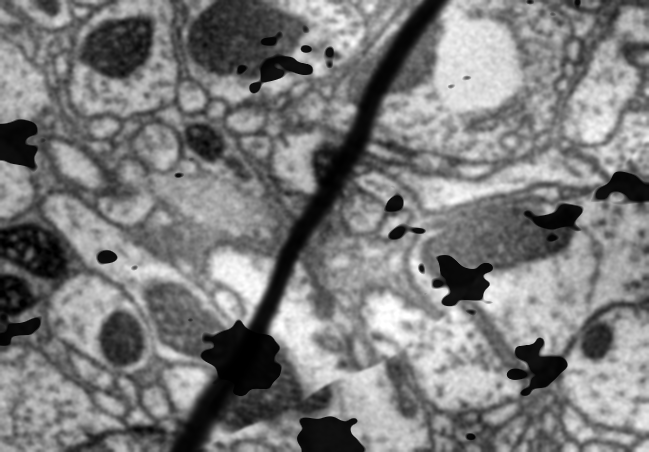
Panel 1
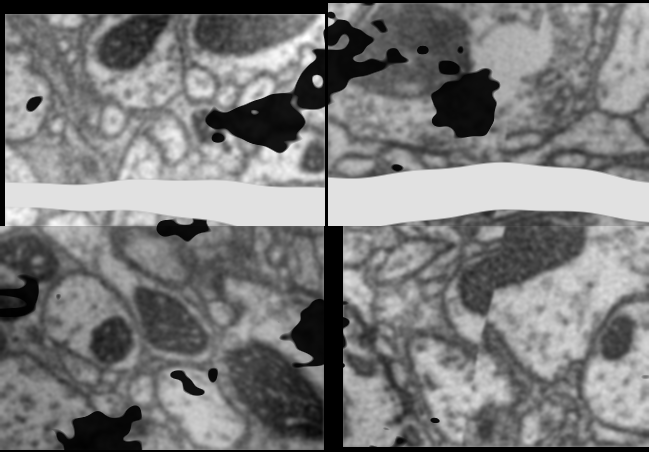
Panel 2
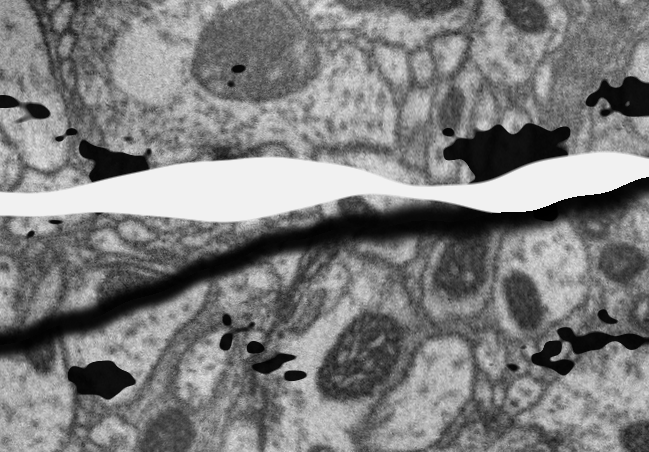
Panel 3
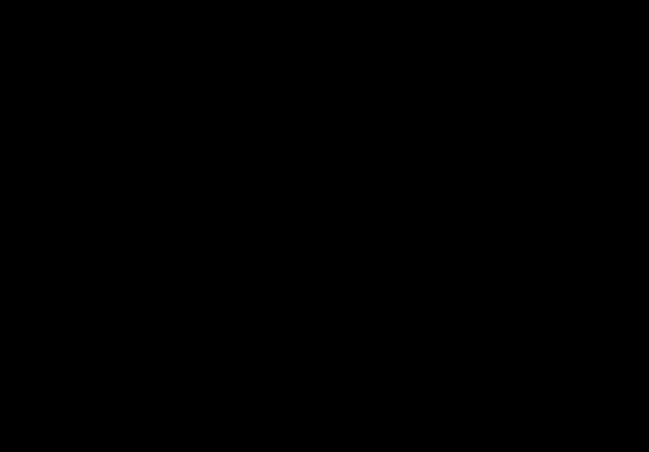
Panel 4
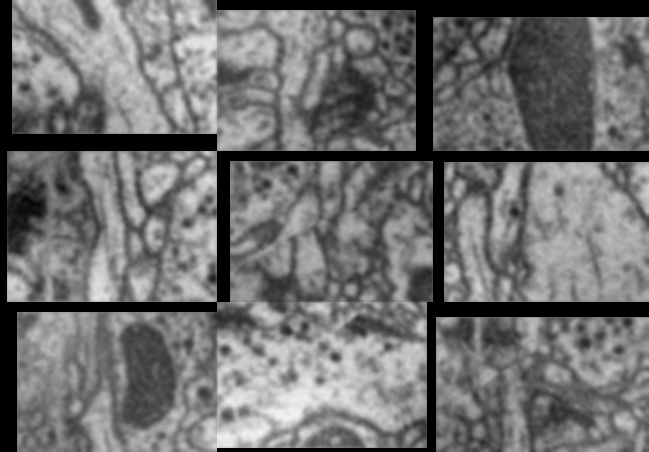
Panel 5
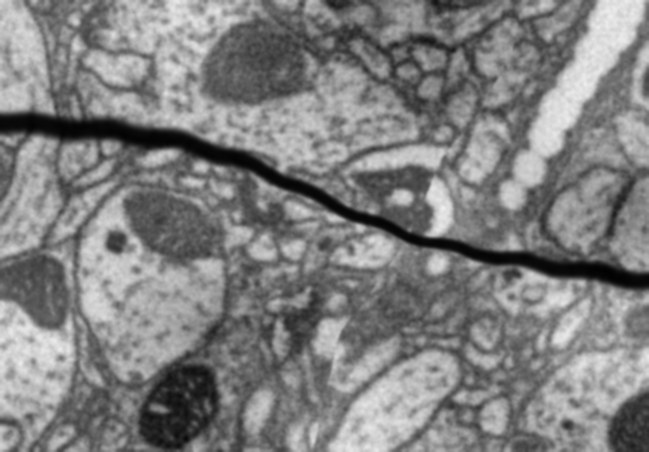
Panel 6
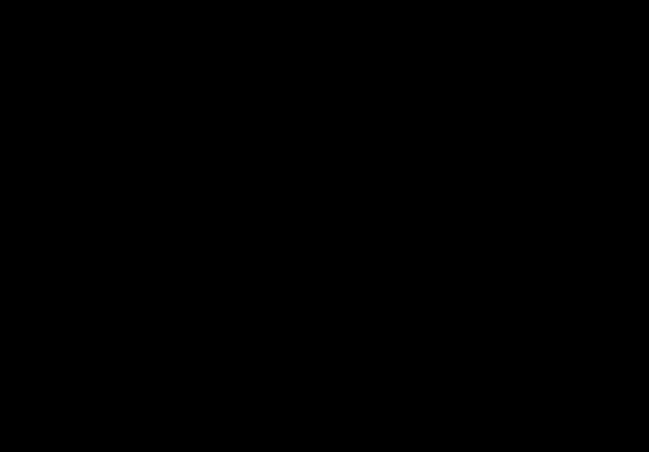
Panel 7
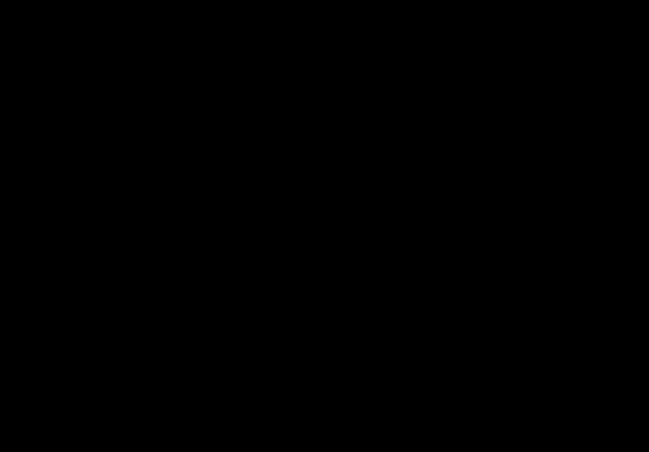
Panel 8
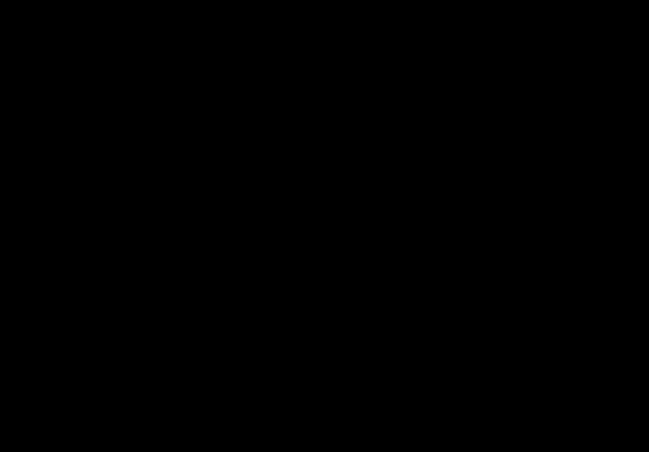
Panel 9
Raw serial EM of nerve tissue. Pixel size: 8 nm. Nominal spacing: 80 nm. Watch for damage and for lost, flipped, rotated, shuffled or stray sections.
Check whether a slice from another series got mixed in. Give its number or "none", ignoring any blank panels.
5

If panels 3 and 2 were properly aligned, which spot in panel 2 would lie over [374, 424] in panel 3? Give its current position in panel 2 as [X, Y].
[263, 437]

